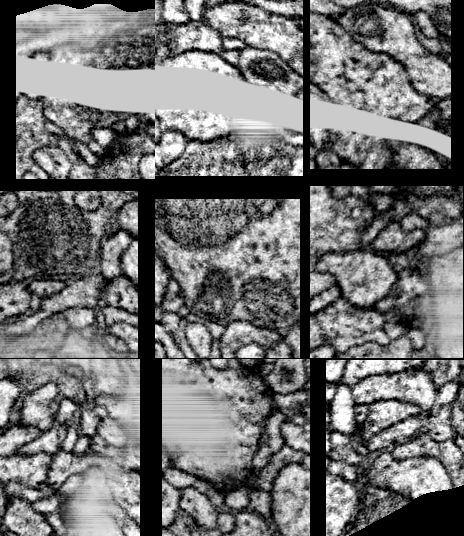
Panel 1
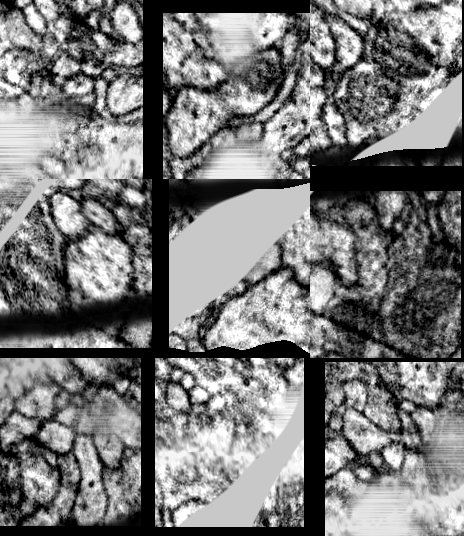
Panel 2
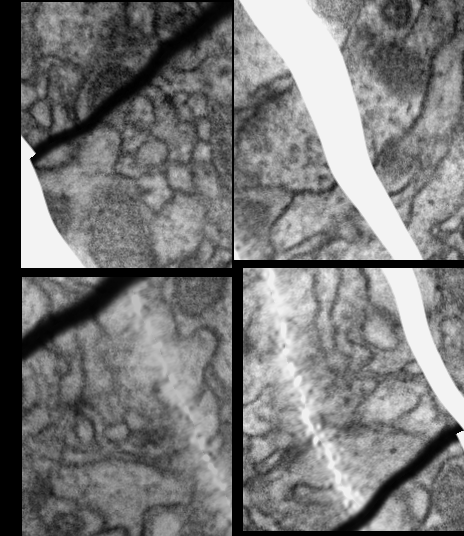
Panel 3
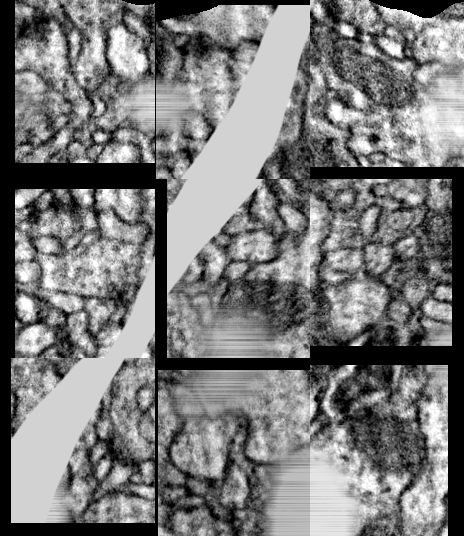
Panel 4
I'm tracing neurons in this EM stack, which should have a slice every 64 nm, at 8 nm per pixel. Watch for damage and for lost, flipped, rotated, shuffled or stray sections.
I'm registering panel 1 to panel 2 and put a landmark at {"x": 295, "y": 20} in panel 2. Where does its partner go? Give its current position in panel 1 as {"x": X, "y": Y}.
{"x": 315, "y": 12}

